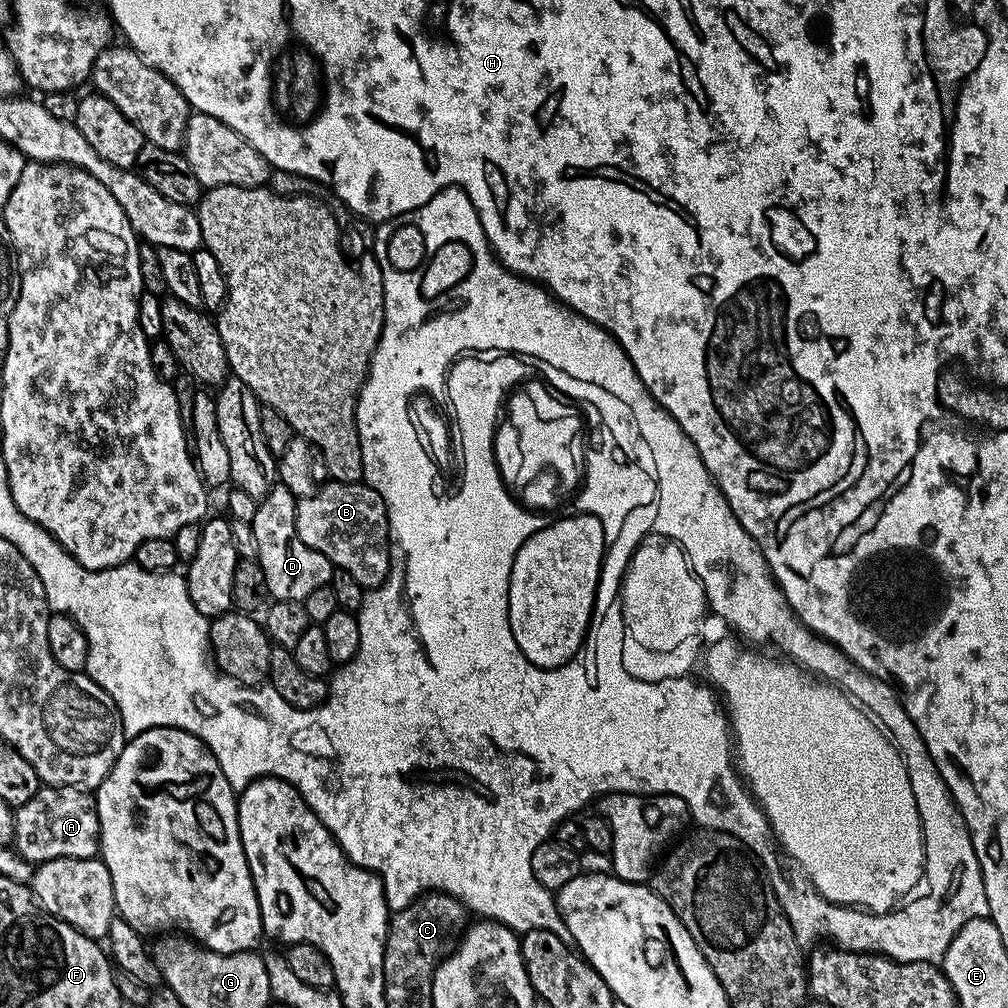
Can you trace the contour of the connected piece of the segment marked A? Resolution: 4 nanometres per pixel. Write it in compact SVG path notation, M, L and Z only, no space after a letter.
M74 786L41 787L30 802L19 805L16 813L14 850L33 866L58 858L93 859L100 850L100 819L91 791Z

